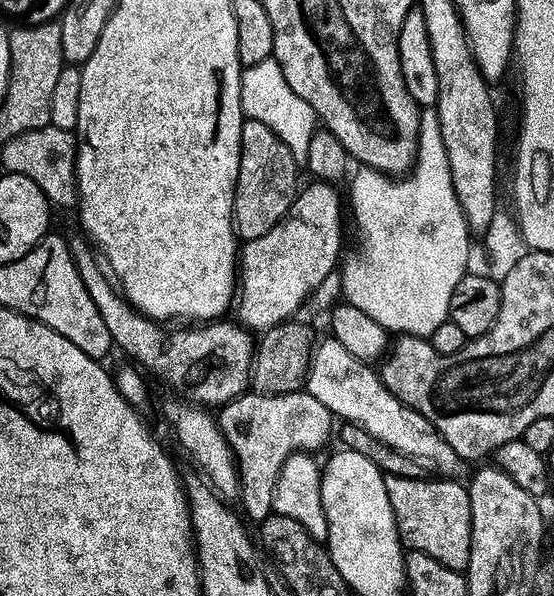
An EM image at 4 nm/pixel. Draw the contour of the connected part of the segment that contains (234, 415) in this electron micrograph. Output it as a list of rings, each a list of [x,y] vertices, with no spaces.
[[[251,392],[221,410],[220,424],[236,452],[244,497],[246,493],[246,509],[255,517],[255,522],[261,523],[271,516],[271,506],[275,502],[278,480],[286,460],[294,453],[310,453],[324,448],[334,433],[334,414],[319,408],[317,421],[309,413],[309,404],[311,402],[305,396],[296,393],[272,397]]]

